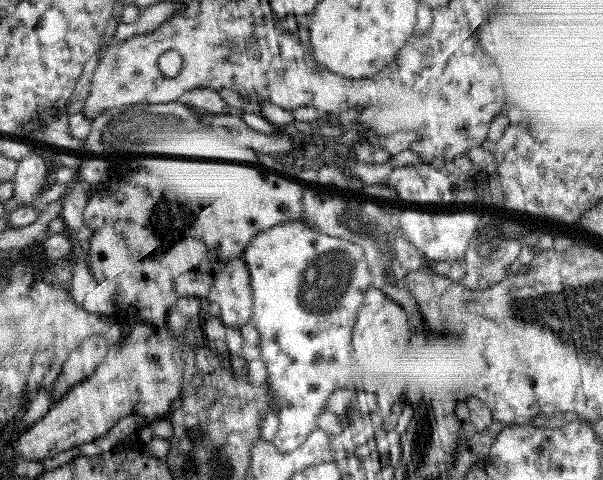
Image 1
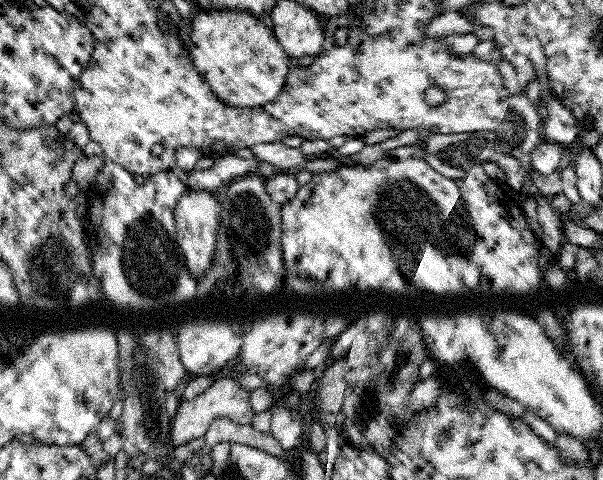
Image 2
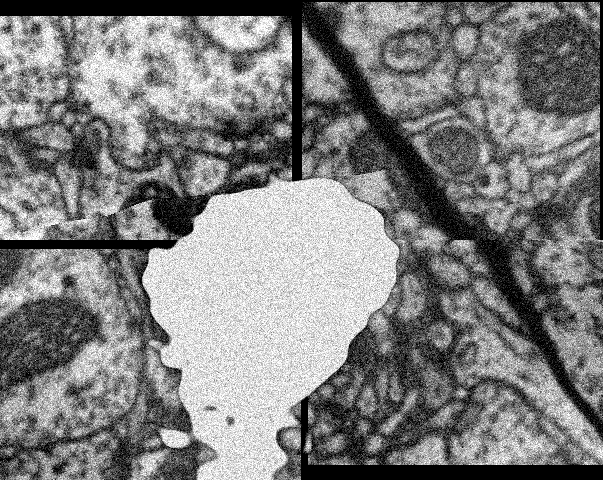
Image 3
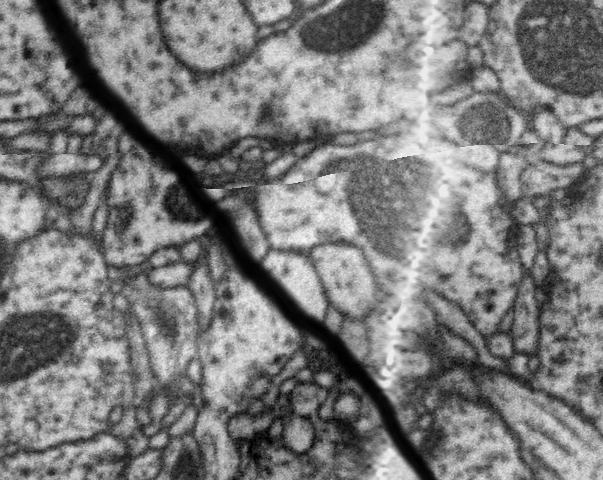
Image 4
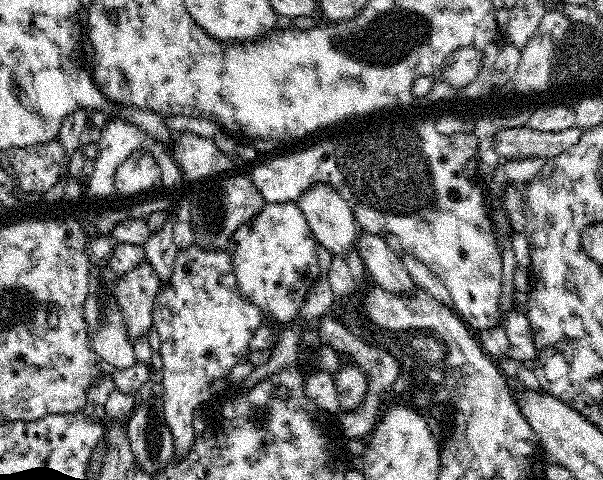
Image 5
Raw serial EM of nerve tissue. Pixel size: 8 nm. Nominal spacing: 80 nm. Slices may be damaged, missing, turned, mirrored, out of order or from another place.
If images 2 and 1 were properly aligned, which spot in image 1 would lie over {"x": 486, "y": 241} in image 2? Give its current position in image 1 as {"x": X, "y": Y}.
{"x": 140, "y": 219}

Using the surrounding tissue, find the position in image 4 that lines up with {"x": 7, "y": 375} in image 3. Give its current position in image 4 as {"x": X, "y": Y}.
{"x": 4, "y": 377}

